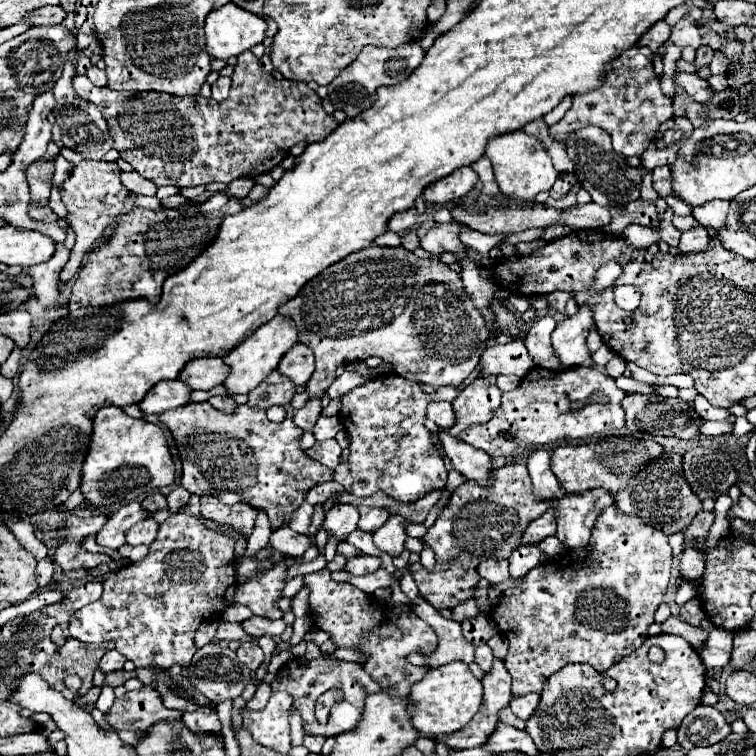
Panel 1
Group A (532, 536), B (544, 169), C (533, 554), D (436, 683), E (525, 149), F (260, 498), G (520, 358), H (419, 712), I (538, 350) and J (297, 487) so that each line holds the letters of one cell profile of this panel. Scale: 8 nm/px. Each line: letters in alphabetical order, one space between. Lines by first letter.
A
B E
C
D H
F J
G
I

